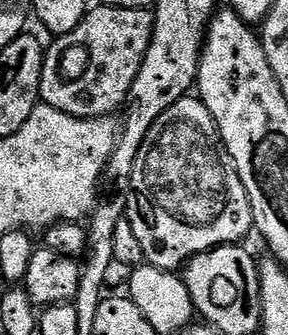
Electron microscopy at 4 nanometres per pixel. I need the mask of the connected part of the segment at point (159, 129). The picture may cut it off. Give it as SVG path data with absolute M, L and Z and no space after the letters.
M187 95L179 99L175 105L168 107L168 111L164 111L164 115L160 115L152 127L140 165L140 192L136 197L136 209L137 205L137 216L145 225L145 256L149 264L157 269L181 270L191 257L209 253L219 245L241 242L241 237L248 236L250 229L252 233L255 228L254 208L244 179L240 179L240 171L222 142L210 108L197 96Z

